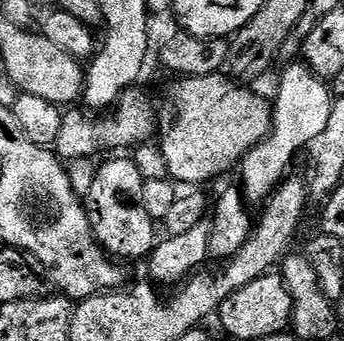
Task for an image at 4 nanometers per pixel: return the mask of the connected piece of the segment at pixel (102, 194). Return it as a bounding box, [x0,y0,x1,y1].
[86,156,158,260]

